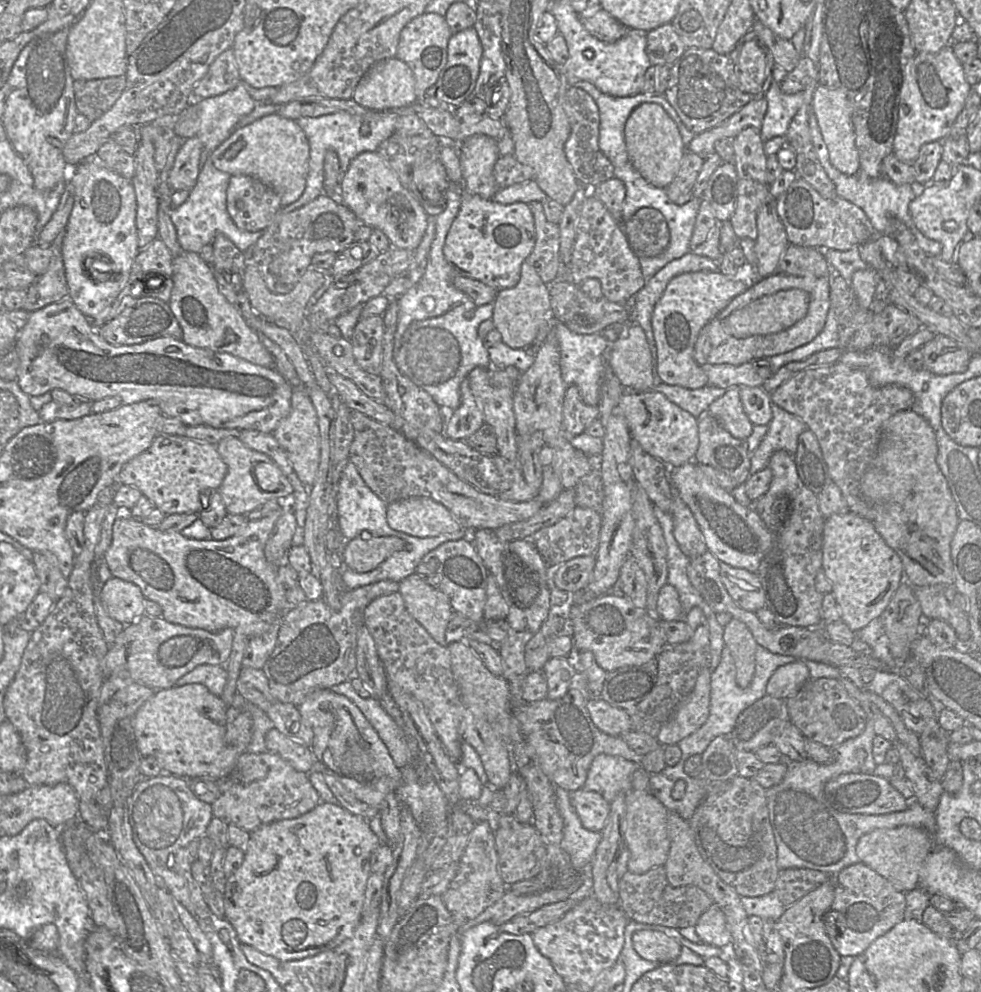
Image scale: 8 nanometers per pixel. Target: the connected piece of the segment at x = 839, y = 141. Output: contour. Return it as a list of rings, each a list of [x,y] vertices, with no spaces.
[[[818,85],[813,94],[812,109],[827,146],[831,164],[846,175],[853,175],[860,171],[858,151],[855,144],[855,131],[852,122],[851,103],[846,94],[839,89]]]

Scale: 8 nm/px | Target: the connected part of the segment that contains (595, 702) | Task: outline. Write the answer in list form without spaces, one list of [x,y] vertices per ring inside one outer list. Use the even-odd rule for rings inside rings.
[[[588,696],[587,709],[595,726],[608,735],[618,737],[632,730],[627,712],[608,704],[600,697]]]

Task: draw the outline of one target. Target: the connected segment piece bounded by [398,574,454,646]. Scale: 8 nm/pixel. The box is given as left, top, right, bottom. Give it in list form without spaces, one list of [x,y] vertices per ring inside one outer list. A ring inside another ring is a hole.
[[[418,574],[401,580],[398,592],[408,613],[438,644],[447,646],[446,629],[454,614],[448,596]]]

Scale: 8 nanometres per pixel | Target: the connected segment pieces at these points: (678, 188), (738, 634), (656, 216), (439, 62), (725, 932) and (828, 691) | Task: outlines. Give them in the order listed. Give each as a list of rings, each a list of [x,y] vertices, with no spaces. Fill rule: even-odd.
[[[685,150],[676,176],[665,188],[673,203],[683,205],[693,197],[692,190],[704,161],[699,155]]]
[[[735,618],[724,627],[723,640],[734,659],[737,684],[741,688],[746,688],[755,673],[757,643],[748,627]]]
[[[651,207],[638,209],[622,223],[627,241],[638,257],[661,254],[670,241],[670,231],[662,213]]]
[[[423,13],[412,19],[401,31],[396,57],[404,61],[414,74],[417,101],[426,97],[426,90],[436,83],[446,65],[451,37],[452,32],[445,17],[435,13]]]
[[[715,903],[701,914],[694,927],[702,943],[716,947],[730,947],[732,944],[725,915]]]
[[[837,678],[809,679],[785,701],[790,721],[804,737],[830,748],[836,748],[846,740],[859,736],[867,723],[866,713]]]

